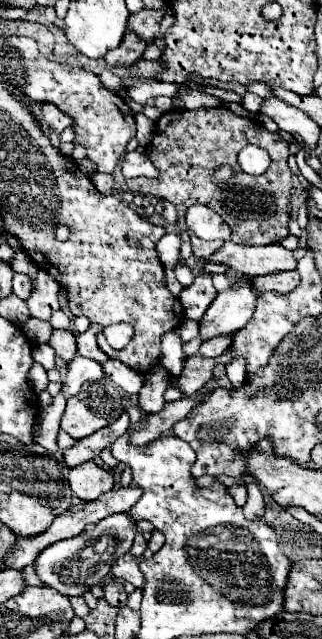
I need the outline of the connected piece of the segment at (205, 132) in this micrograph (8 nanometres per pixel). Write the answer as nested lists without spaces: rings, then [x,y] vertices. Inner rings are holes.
[[[200,107],[194,111],[172,109],[156,121],[156,133],[146,153],[160,175],[156,179],[126,179],[128,189],[132,193],[156,195],[172,201],[178,209],[176,225],[180,231],[190,233],[188,225],[184,223],[186,209],[194,203],[202,203],[220,213],[220,217],[230,225],[234,243],[272,245],[280,243],[288,235],[292,173],[288,171],[290,167],[286,159],[290,157],[290,145],[278,133],[270,133],[252,119],[242,119],[224,107]],[[248,143],[266,149],[272,157],[270,171],[260,177],[244,173],[238,163],[238,151]],[[222,163],[228,163],[236,173],[232,179],[234,185],[228,185],[228,189],[214,183],[212,177],[214,169]]]

